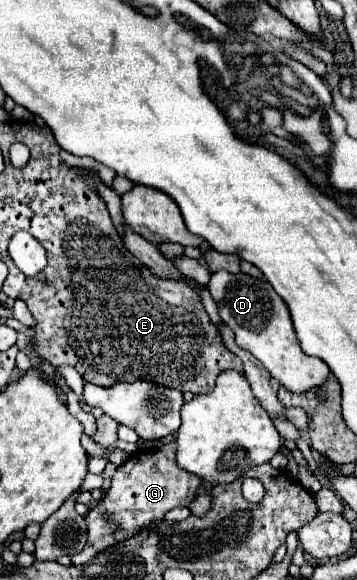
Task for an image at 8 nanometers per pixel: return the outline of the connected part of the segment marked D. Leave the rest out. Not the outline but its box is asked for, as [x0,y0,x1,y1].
[207,271,329,393]

